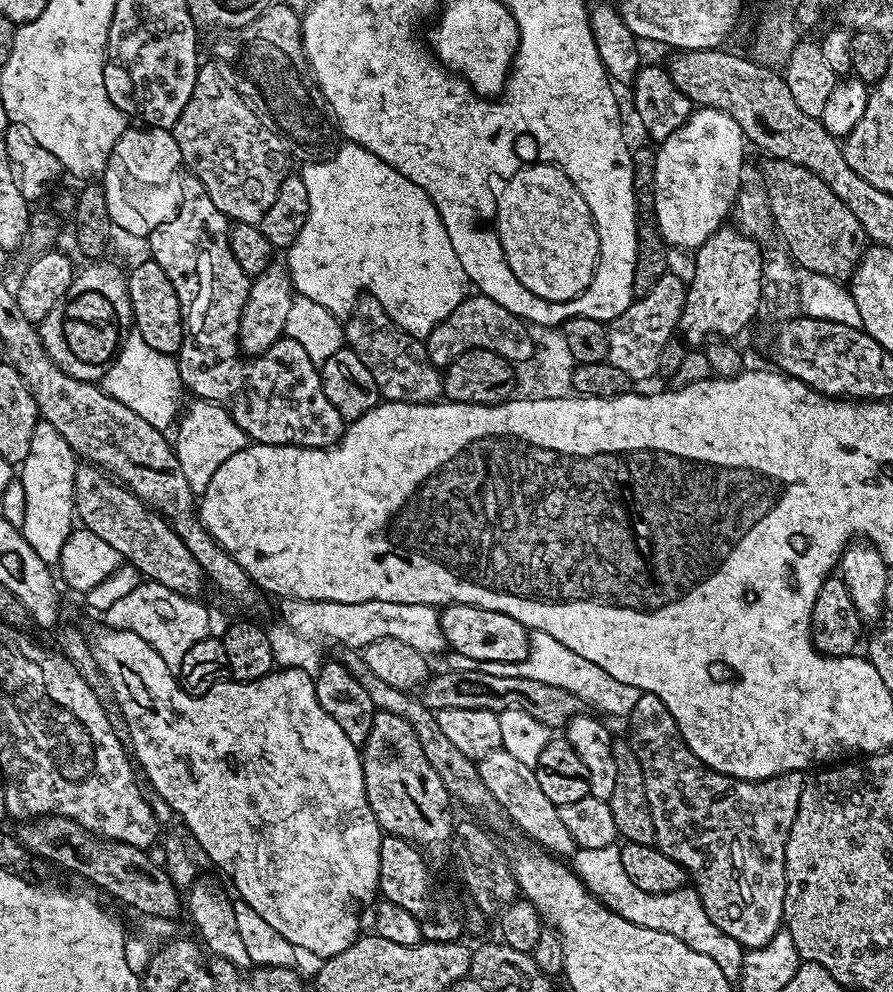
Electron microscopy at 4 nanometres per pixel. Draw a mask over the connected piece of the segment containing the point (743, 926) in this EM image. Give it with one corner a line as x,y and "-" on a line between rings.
641,692
638,702
632,713
626,718
628,733
626,739
632,745
634,754
638,754
638,766
642,766
642,778
646,778
646,802
650,806
650,814
654,818
654,830
656,831
655,847
659,848
666,858
678,862
681,868
688,874
691,887
699,894
702,906
710,921
730,938
734,938
744,950
764,947
776,933
781,931
784,922
784,895
786,894
786,842
790,834
790,826
794,826
794,818
798,814
798,802
802,798
802,790
806,779
804,772
784,772
781,776
771,776
765,780
739,780
733,776
723,776
713,768
708,768
686,746
686,742
680,737
678,726
662,706
662,702
652,692

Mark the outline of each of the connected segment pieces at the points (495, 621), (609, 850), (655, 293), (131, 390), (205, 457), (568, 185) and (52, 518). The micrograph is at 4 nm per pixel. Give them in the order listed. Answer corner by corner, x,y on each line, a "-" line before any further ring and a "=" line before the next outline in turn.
449,604
440,612
440,621
448,648
458,654
466,654
466,658
477,660
481,666
515,666
528,656
529,629
522,622
510,618
510,614
502,614
498,610
482,610
469,604
=
616,844
598,846
594,850
576,848
570,857
570,867
592,895
598,897
609,910
626,918
626,922
634,922
634,926
646,926
646,930
664,931
664,912
672,912
672,896
650,894
634,886
622,867
622,854
=
669,270
665,272
662,278
658,278
658,282
650,290
650,294
645,296
637,296
625,312
618,314
618,318
614,318
608,324
608,360
614,366
618,366
618,370
622,370
622,374
626,374
629,381
653,379
659,370
659,359
662,355
662,348
666,342
677,335
680,327
680,315
684,309
686,302
686,280
680,276
675,276
675,271
=
139,334
123,337
115,360
106,370
102,387
106,394
110,394
110,398
122,402
127,409
134,410
139,417
161,430
171,429
177,423
182,412
180,395
186,392
184,383
180,381
177,357
154,350
154,346
150,346
150,342
146,342
146,338
=
199,398
191,402
192,406
189,410
187,407
175,429
177,432
176,438
174,436
174,447
178,464
186,476
190,490
195,494
202,494
206,486
210,486
210,478
214,478
218,466
222,466
222,462
230,458
230,454
238,454
238,450
248,447
250,441
248,433
242,430
242,426
238,426
238,422
234,422
234,418
224,405
212,404
=
547,162
523,165
511,173
504,188
497,193
494,227
502,242
507,265
524,289
544,301
570,301
588,288
599,267
600,243
593,215
585,198
561,168
=
39,421
31,440
30,454
20,465
18,476
26,492
26,513
21,531
39,560
49,566
59,563
61,550
74,529
73,488
77,467
78,458
69,443
49,423

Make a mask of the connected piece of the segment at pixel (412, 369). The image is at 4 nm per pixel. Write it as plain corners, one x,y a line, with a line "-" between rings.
371,294
361,295
356,301
352,315
347,317
344,324
344,339
347,347
352,348
358,358
362,358
374,382
378,382
378,390
384,400
435,404
444,396
441,369
430,362
425,341
400,329

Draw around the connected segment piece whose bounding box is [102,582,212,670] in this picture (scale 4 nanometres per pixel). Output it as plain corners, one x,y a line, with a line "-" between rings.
141,582
137,588
130,590
130,594
126,594
126,598
114,602
110,610
103,612
102,620
107,627
138,634
138,638
150,642
150,646
162,654
162,662
166,662
168,668
178,670
190,646
210,635
211,628
208,627
212,620
208,617
207,606
200,602
199,599
183,596
161,584

